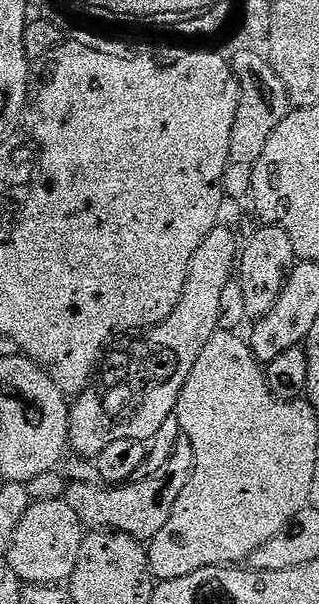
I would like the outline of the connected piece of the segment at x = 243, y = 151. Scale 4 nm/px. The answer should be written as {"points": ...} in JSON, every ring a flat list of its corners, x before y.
{"points":[[244,51,230,58,231,70,239,84,239,102,237,103,237,119,233,119,233,139,231,140,231,159,225,167,223,191,228,198,235,201,250,198,253,183,253,167,257,159,261,159,261,151,265,151,273,131,277,131,277,123,285,119,289,112,289,102,285,83,273,71,270,60,261,54]]}

